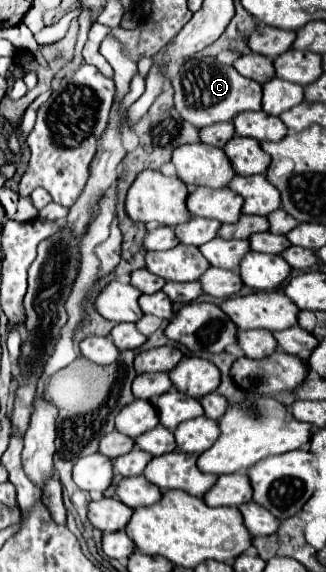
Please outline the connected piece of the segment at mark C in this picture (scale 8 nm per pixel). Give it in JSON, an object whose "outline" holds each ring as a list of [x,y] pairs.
{"outline":[[[192,58],[172,78],[174,106],[184,120],[196,128],[204,128],[216,122],[228,122],[238,112],[262,110],[262,86],[250,78],[240,76],[232,66],[220,64],[216,58]]]}

